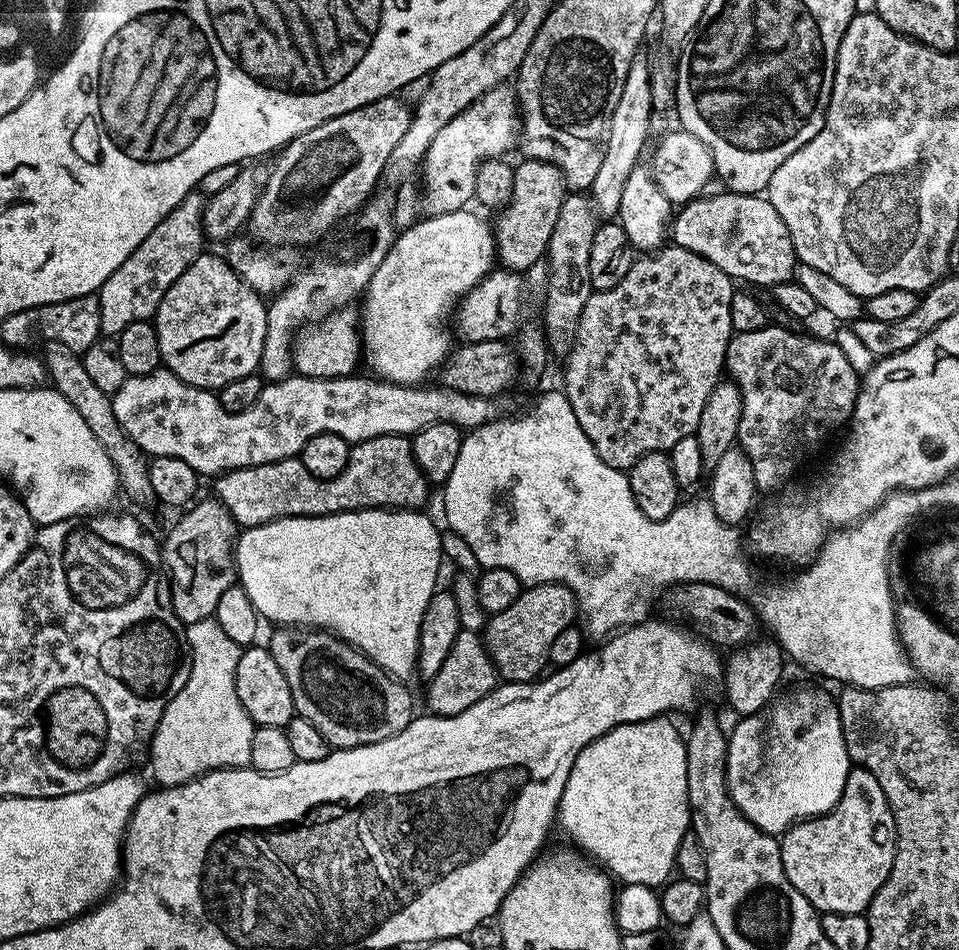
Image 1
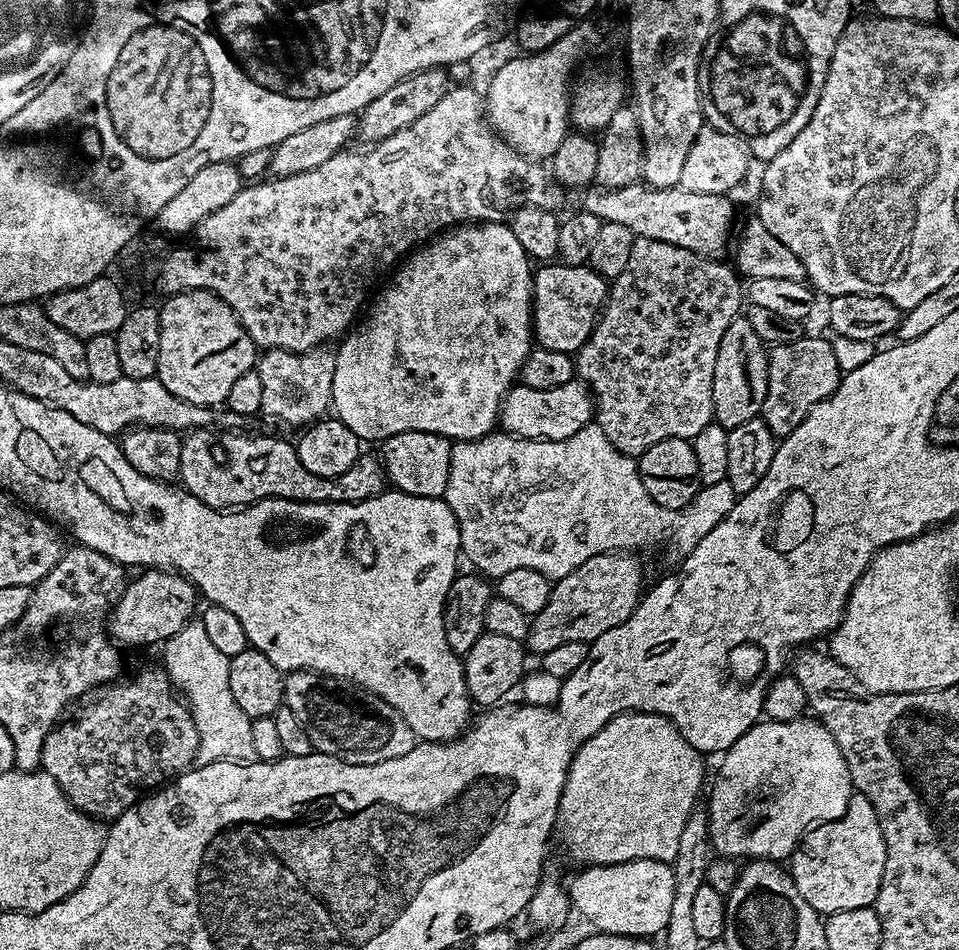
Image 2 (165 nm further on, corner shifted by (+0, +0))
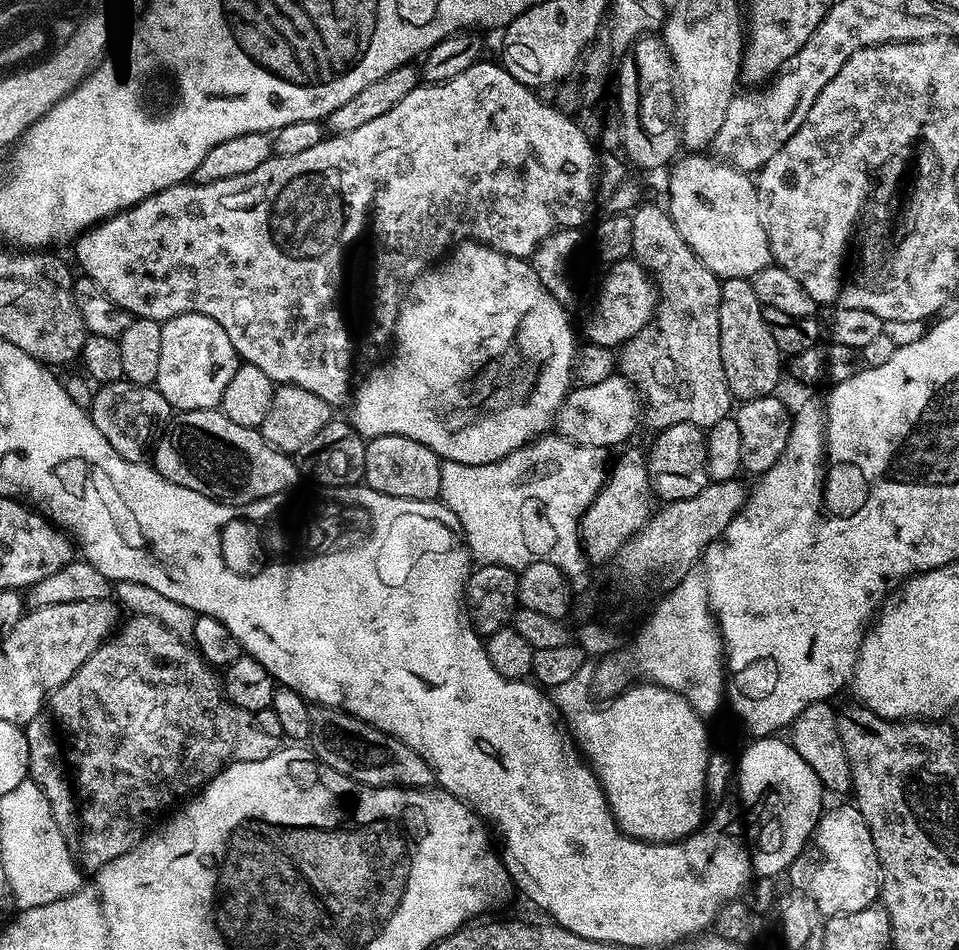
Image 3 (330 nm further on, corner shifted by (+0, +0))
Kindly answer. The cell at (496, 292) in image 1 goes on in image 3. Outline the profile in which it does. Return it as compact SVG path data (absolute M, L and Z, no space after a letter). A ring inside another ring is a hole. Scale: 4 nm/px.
M634 258L613 263L609 267L604 281L600 284L600 293L596 296L596 305L584 324L583 339L590 344L619 349L638 330L642 330L656 316L658 289L647 268Z

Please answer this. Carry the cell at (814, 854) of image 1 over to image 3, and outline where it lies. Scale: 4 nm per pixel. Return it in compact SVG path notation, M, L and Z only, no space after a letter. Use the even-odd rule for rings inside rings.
M851 803L840 804L837 808L829 807L816 823L814 848L820 851L820 865L810 872L810 891L814 902L818 902L818 910L824 917L838 914L854 914L854 910L866 910L877 903L880 894L880 863L874 850L874 838L870 838L870 826L866 826L866 818Z

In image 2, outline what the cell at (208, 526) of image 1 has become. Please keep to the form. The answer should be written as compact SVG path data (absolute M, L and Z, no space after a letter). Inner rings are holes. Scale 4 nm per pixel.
M150 568L141 571L139 575L137 580L129 579L125 583L123 594L112 605L110 619L107 621L107 624L109 623L107 631L111 639L121 645L156 644L160 646L174 634L178 634L178 630L182 630L182 626L186 626L188 621L193 619L197 611L198 589L184 576L163 568Z

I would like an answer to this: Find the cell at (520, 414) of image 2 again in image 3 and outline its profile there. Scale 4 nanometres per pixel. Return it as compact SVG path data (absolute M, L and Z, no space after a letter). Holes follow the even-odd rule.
M614 374L595 386L573 387L558 410L554 428L559 435L583 447L611 450L615 444L627 445L639 424L642 424L640 393L625 376Z

